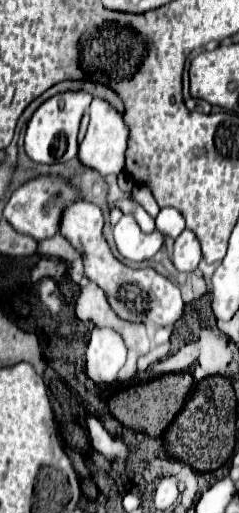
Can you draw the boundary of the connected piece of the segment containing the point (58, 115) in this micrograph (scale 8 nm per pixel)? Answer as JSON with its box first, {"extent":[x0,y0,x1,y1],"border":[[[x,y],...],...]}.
{"extent":[25,91,91,163],"border":[[[67,91],[61,95],[55,95],[47,99],[31,117],[25,131],[25,153],[35,163],[65,163],[73,159],[73,153],[77,153],[77,131],[79,121],[85,113],[85,109],[91,103],[91,95],[83,91]]]}

